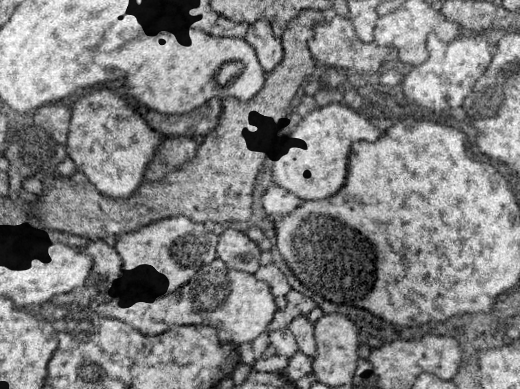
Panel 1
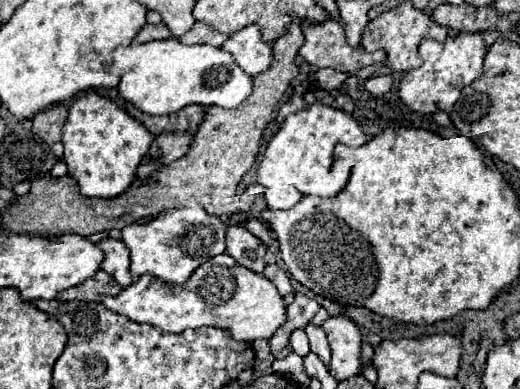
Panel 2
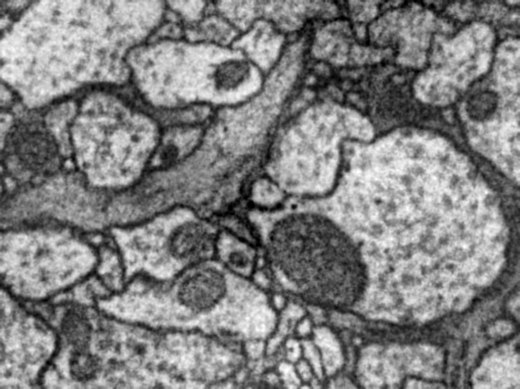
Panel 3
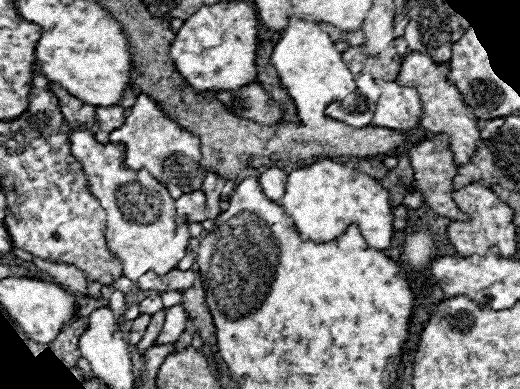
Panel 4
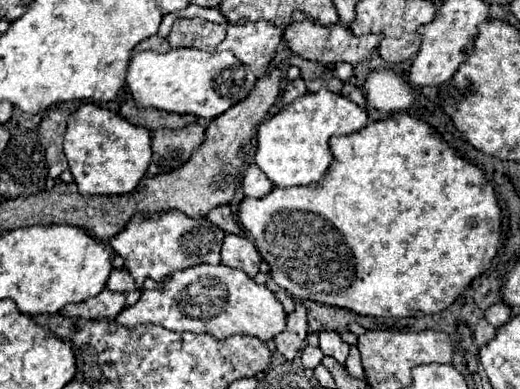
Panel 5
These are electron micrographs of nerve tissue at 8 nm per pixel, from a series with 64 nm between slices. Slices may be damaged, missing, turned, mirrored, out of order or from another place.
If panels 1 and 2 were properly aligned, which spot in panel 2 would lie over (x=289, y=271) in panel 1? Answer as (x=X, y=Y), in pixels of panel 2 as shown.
(x=296, y=271)

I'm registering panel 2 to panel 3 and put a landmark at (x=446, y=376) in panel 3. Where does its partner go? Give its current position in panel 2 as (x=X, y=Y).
(x=457, y=373)

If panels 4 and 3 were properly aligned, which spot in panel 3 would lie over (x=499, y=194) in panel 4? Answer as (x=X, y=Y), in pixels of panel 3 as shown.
(x=393, y=4)

